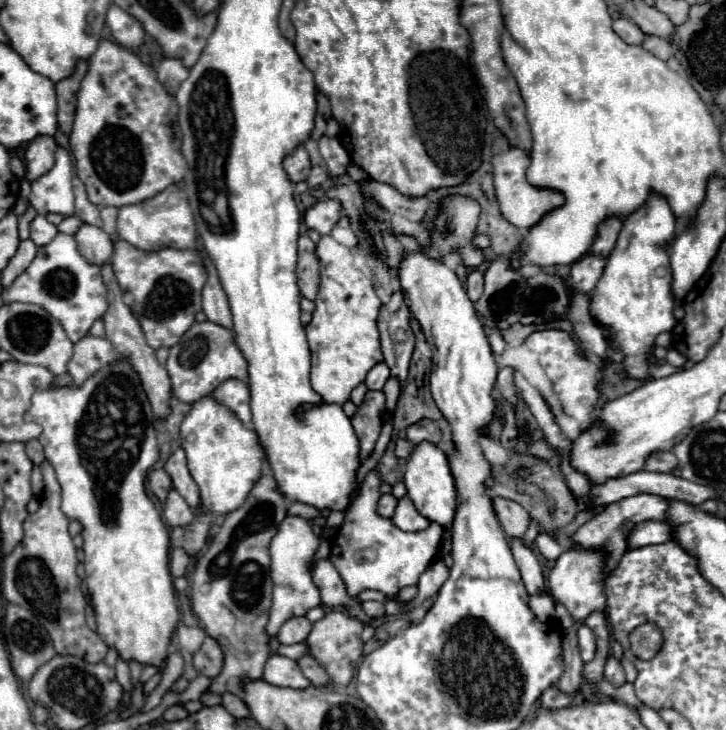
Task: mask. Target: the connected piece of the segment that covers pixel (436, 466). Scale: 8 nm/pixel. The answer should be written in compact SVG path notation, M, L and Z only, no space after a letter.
M421 442L419 446L413 448L413 454L407 460L405 486L407 486L409 498L415 502L417 510L425 518L441 524L443 528L451 528L455 508L457 508L457 490L455 490L455 482L453 482L453 476L449 470L449 460L439 446L431 444L431 442Z

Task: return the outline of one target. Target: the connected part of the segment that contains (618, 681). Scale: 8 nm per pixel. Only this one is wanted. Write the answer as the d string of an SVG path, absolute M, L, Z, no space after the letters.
M609 658L607 664L605 664L605 678L613 684L613 686L623 686L627 680L625 680L625 672L619 664L619 660L615 658Z

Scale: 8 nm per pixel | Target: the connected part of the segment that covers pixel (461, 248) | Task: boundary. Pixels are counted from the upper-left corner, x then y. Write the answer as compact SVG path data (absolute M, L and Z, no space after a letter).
M445 196L441 200L441 210L431 226L431 250L443 254L459 254L463 260L463 266L467 268L479 268L483 264L483 250L477 248L473 244L475 238L475 226L479 222L479 202L475 202L475 198L467 198L467 196Z

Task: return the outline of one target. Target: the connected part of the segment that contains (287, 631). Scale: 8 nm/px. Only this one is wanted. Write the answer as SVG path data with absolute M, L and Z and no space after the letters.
M305 616L291 618L281 626L277 640L281 644L299 644L299 642L305 642L309 632L311 632L311 622Z

